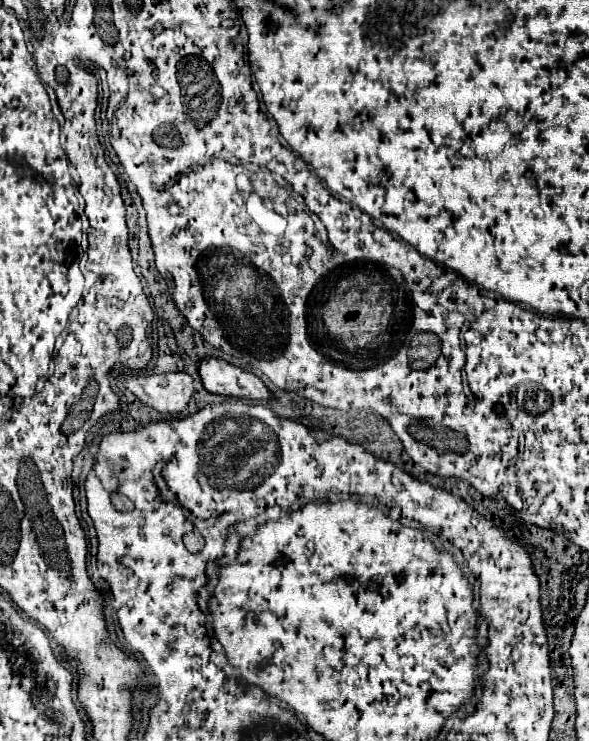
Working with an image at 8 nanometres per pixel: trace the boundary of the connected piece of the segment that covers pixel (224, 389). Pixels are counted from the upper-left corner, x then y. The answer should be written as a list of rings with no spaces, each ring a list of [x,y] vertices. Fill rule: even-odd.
[[[203,357],[199,361],[199,375],[203,387],[209,393],[247,399],[271,399],[269,389],[257,375],[243,371],[241,367],[235,367],[223,359]]]

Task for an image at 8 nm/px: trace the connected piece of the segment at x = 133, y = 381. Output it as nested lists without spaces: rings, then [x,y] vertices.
[[[185,371],[151,377],[129,377],[123,385],[141,403],[153,407],[159,413],[171,415],[181,413],[193,395],[193,379]]]

